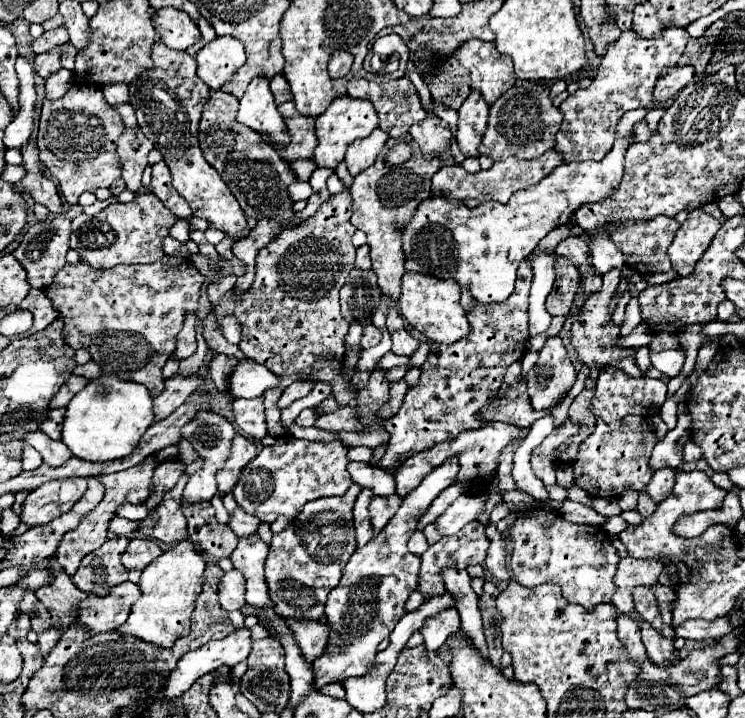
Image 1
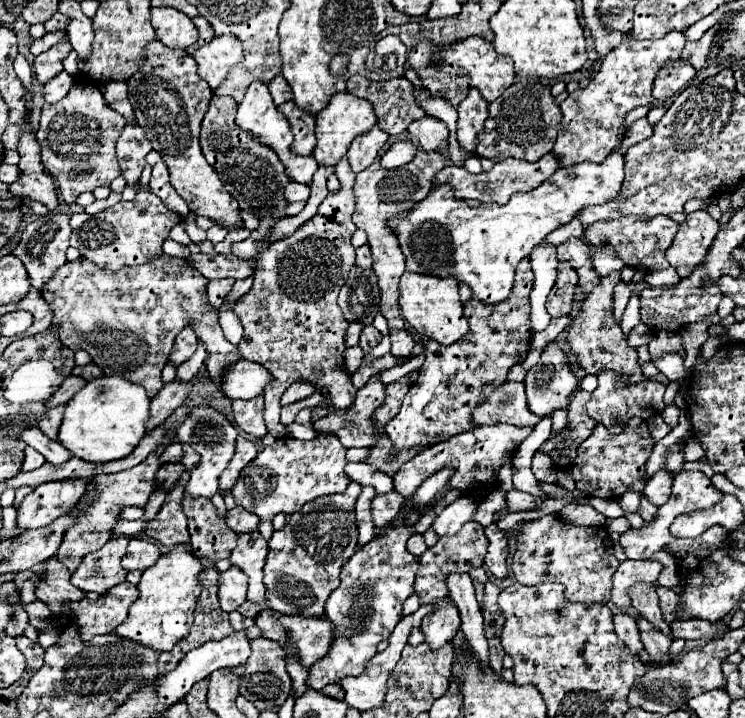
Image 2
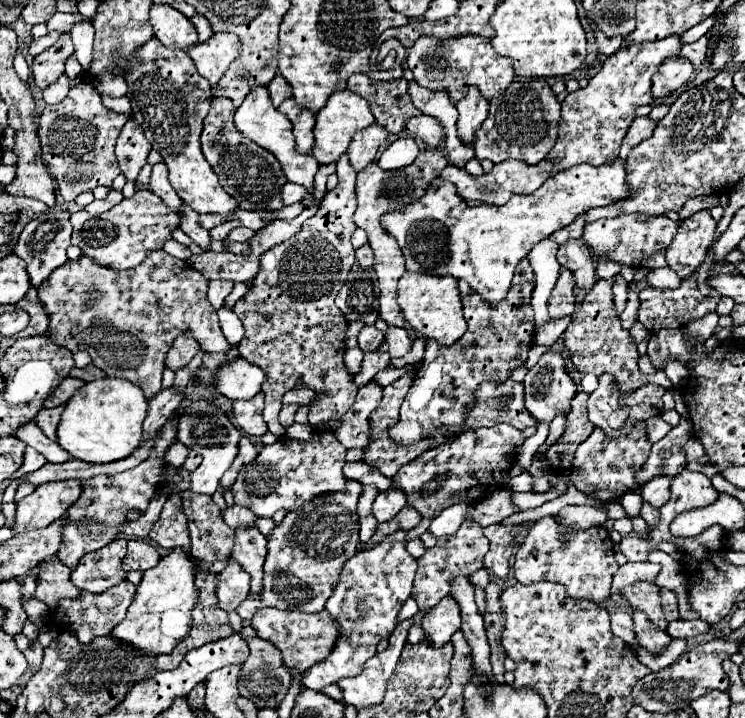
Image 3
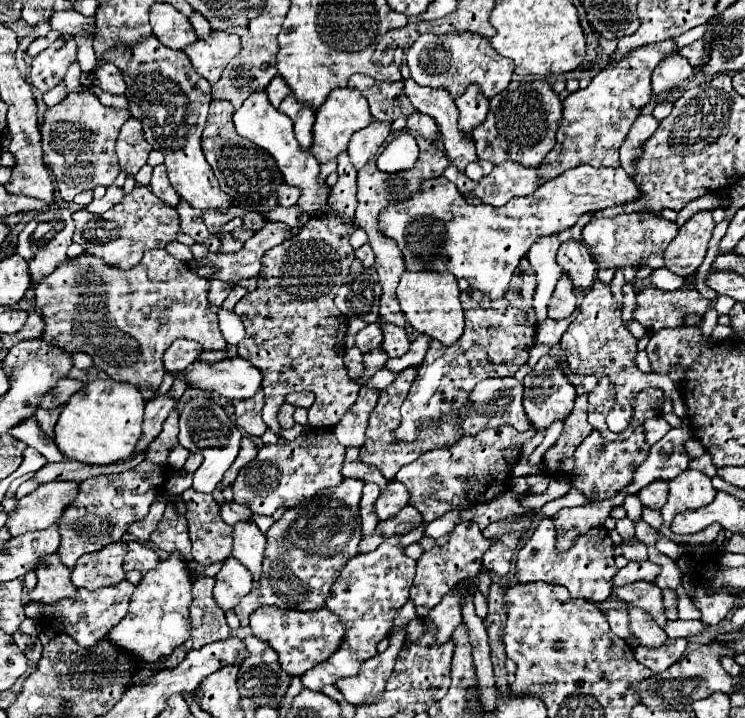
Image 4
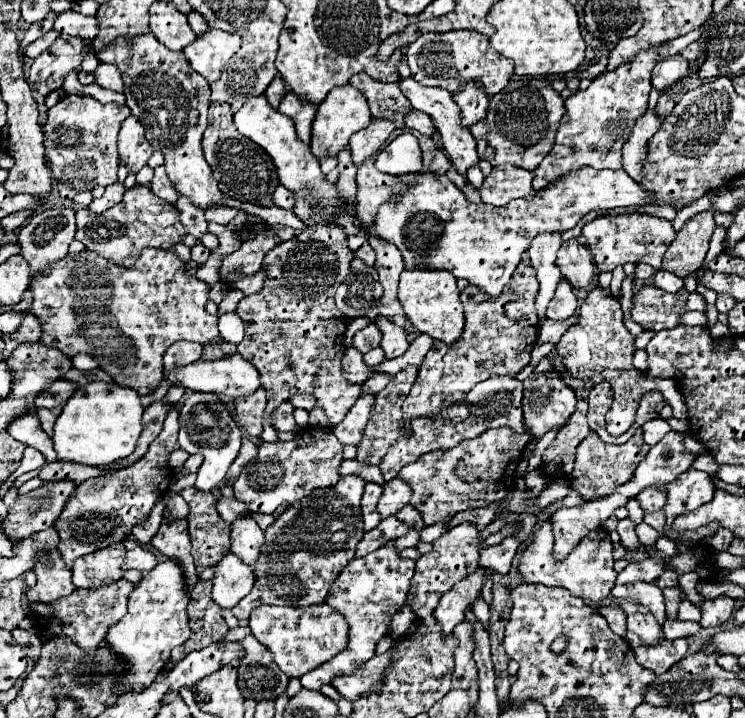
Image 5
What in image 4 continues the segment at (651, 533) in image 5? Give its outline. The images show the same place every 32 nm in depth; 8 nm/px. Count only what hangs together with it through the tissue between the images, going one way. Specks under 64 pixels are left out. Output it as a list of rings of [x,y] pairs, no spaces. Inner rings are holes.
[[[644,520],[636,522],[636,538],[644,540],[644,544],[656,544],[656,530],[648,526]]]

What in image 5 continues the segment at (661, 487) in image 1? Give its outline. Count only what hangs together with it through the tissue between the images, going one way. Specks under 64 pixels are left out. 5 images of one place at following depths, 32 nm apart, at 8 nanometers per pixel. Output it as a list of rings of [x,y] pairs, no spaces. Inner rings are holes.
[[[646,488],[644,492],[640,492],[640,496],[636,496],[636,500],[640,502],[644,512],[658,512],[666,504],[666,492],[658,488]]]

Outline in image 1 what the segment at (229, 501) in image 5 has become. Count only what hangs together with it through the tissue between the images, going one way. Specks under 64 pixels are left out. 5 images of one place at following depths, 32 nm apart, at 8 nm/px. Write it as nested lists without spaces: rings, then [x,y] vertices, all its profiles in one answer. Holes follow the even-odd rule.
[[[240,506],[230,514],[230,522],[228,526],[234,530],[236,536],[248,536],[254,534],[260,526],[260,520],[256,520],[256,516],[250,516],[248,512],[244,512]]]

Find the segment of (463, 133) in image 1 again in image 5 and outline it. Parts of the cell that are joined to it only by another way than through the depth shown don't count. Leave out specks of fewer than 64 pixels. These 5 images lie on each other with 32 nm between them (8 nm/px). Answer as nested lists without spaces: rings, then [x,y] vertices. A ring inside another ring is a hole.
[[[466,82],[458,92],[452,94],[454,102],[462,110],[462,124],[472,126],[480,122],[488,112],[488,96],[480,82]]]

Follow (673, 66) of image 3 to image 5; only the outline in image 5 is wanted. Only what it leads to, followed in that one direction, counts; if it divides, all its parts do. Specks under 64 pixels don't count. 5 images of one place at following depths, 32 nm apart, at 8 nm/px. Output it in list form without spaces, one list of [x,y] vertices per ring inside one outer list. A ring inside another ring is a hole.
[[[676,54],[676,56],[656,62],[656,68],[652,70],[652,86],[662,92],[664,88],[676,84],[678,80],[682,80],[688,74],[690,74],[690,66],[688,66],[686,58]]]

